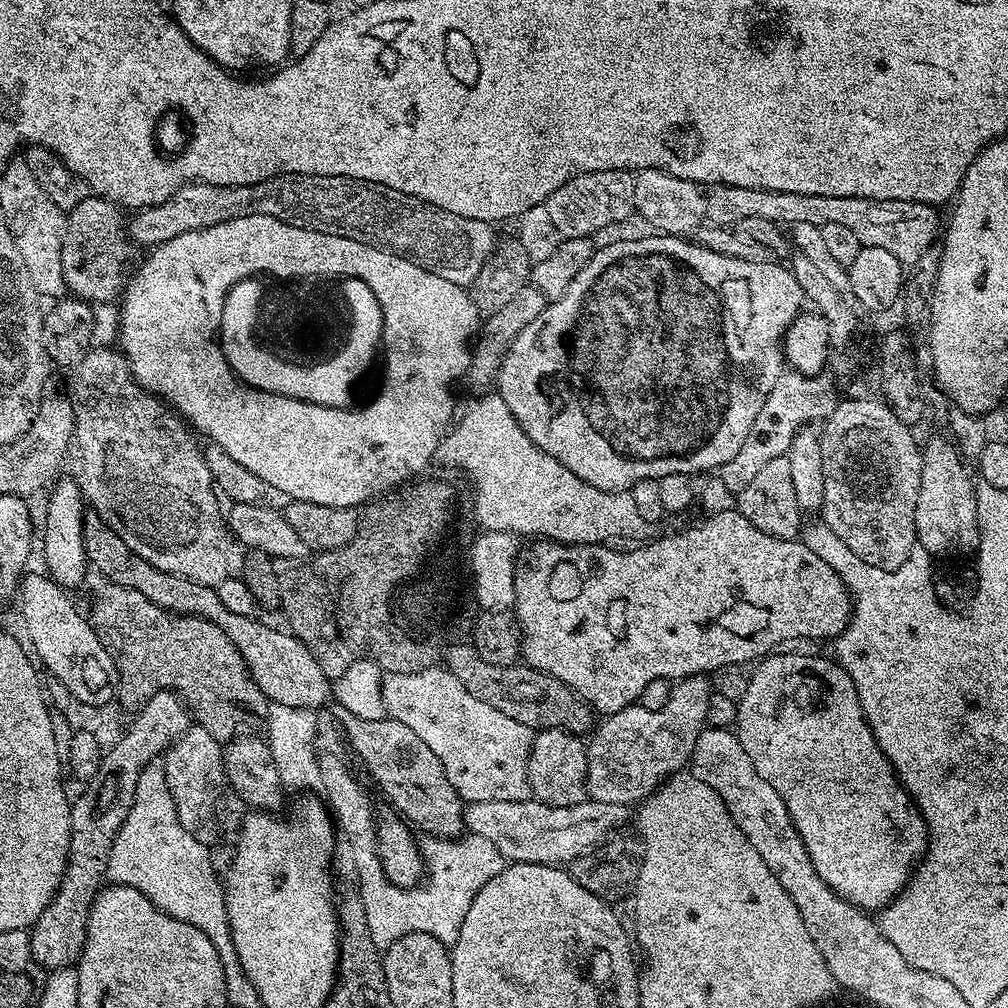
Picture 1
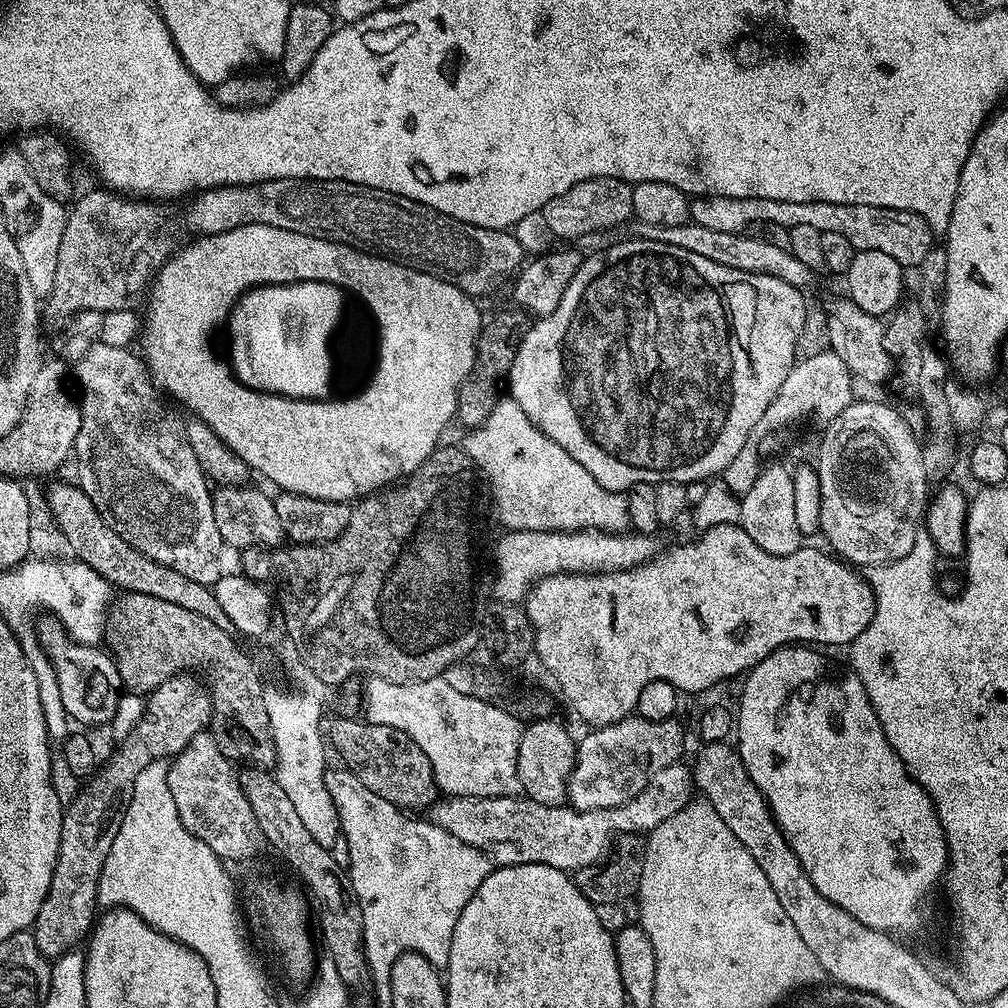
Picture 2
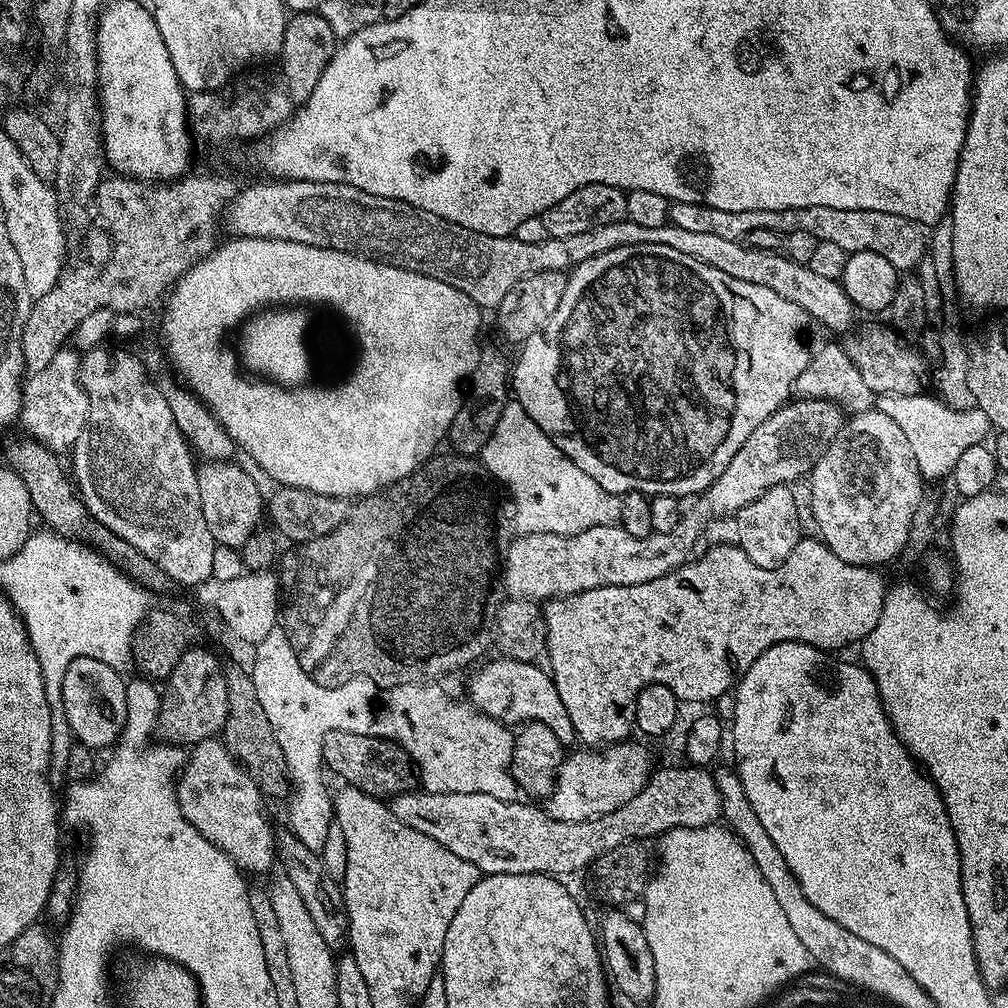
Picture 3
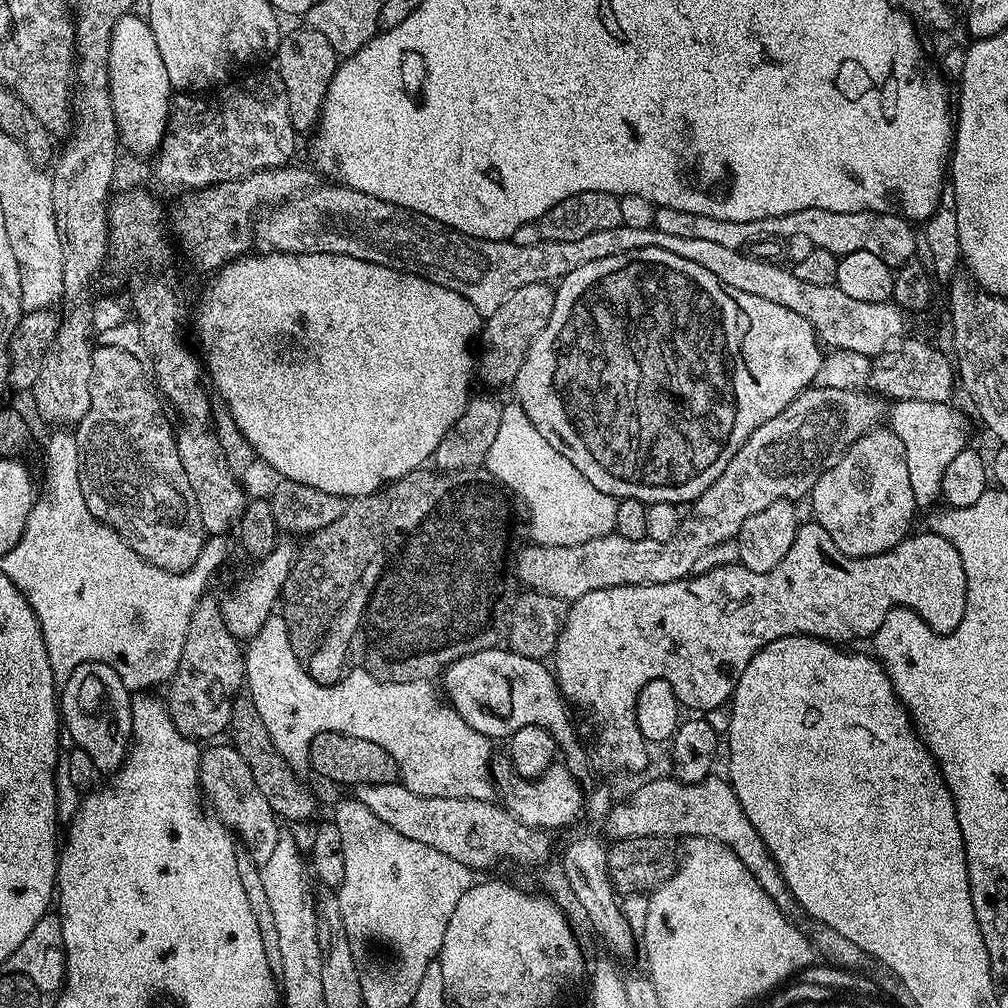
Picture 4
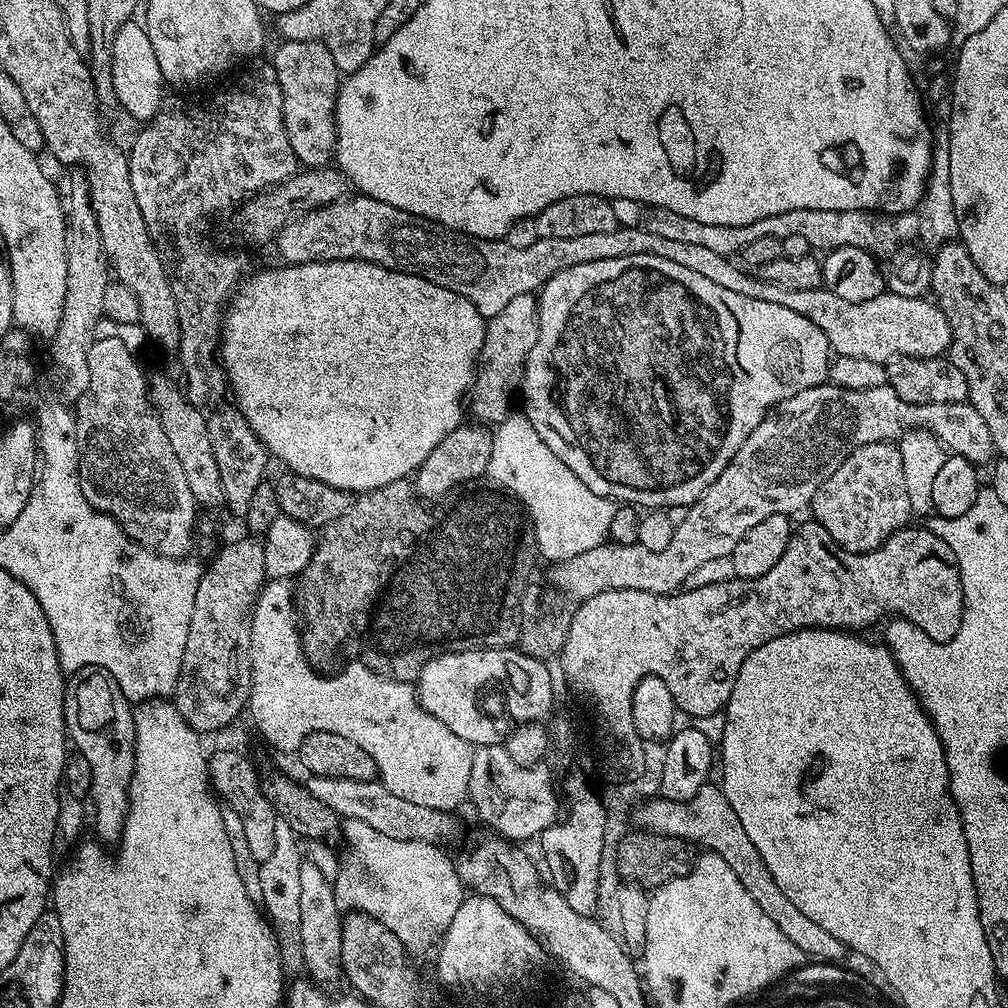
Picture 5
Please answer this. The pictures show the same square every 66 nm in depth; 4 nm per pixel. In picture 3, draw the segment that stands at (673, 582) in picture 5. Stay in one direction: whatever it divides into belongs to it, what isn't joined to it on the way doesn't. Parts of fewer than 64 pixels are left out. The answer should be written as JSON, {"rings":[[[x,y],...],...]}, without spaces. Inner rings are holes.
{"rings":[[[796,398],[779,408],[730,458],[730,466],[695,501],[696,512],[685,515],[669,533],[653,532],[646,538],[626,534],[619,523],[594,526],[573,536],[562,534],[520,534],[509,543],[502,579],[509,597],[547,602],[606,586],[634,586],[662,578],[688,563],[692,547],[700,540],[700,531],[711,516],[719,512],[739,514],[763,492],[779,484],[791,485],[799,476],[807,477],[826,454],[846,423],[841,405],[833,400]]]}

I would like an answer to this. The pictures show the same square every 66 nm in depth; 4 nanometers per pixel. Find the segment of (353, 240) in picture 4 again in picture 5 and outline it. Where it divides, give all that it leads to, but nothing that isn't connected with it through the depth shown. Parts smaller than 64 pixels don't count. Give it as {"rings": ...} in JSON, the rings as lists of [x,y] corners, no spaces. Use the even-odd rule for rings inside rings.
{"rings":[[[363,194],[353,195],[351,198],[345,198],[327,204],[321,208],[315,208],[312,212],[305,212],[295,218],[289,219],[284,227],[278,233],[278,241],[280,240],[280,252],[284,255],[282,258],[284,264],[305,264],[306,262],[318,262],[319,260],[365,260],[371,264],[377,264],[383,268],[389,268],[395,272],[409,272],[418,278],[426,278],[426,282],[434,282],[438,286],[442,286],[446,290],[454,290],[454,294],[458,294],[462,298],[466,298],[474,307],[480,312],[481,316],[487,318],[498,314],[498,310],[503,310],[510,301],[518,298],[518,294],[526,294],[527,292],[535,293],[537,290],[543,288],[544,283],[550,278],[554,278],[554,274],[558,274],[562,270],[570,270],[570,266],[582,266],[582,262],[602,262],[602,258],[627,258],[630,254],[658,254],[658,258],[670,258],[670,262],[678,262],[681,266],[687,266],[689,270],[696,271],[697,274],[702,274],[706,278],[710,278],[710,282],[715,282],[716,285],[724,287],[726,290],[734,290],[734,294],[746,294],[755,300],[765,300],[766,302],[774,302],[778,306],[786,306],[788,312],[797,312],[802,314],[802,318],[810,318],[810,322],[814,322],[814,326],[818,326],[818,330],[822,330],[822,334],[826,334],[828,339],[828,347],[836,356],[849,356],[850,358],[870,358],[870,362],[878,362],[882,365],[887,365],[889,362],[906,356],[919,356],[920,358],[930,358],[931,356],[943,357],[945,353],[951,349],[952,346],[952,331],[950,330],[950,322],[946,322],[946,314],[942,314],[942,310],[931,299],[925,297],[918,298],[904,298],[885,290],[878,298],[870,298],[870,302],[846,302],[846,298],[838,298],[838,294],[834,294],[829,288],[823,286],[815,288],[814,290],[790,290],[786,286],[778,286],[777,284],[770,284],[763,278],[751,276],[748,272],[743,272],[738,265],[729,257],[722,254],[714,254],[714,250],[706,249],[703,246],[694,246],[687,242],[673,242],[667,238],[658,238],[658,234],[650,234],[644,227],[639,228],[615,228],[610,230],[610,234],[585,234],[579,238],[546,238],[534,242],[534,246],[526,246],[526,250],[514,250],[514,246],[507,244],[503,238],[499,240],[483,240],[482,238],[474,238],[473,236],[466,236],[463,232],[452,232],[446,226],[435,224],[433,220],[428,220],[424,216],[416,216],[412,212],[406,210],[398,210],[398,206],[390,206],[386,202],[378,202],[374,198],[365,196]]]}

